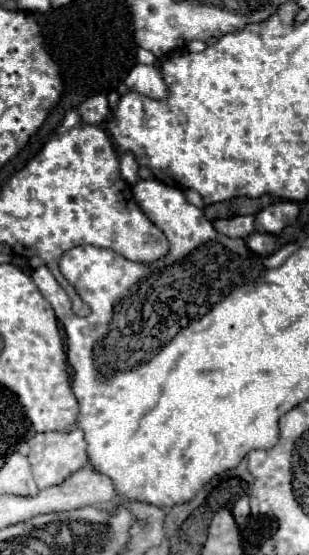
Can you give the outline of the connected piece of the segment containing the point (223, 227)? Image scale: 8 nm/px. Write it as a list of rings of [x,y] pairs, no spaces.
[[[233,216],[233,218],[223,218],[223,220],[215,220],[213,226],[215,230],[219,230],[221,234],[229,236],[229,238],[247,238],[255,228],[253,228],[253,216]]]

